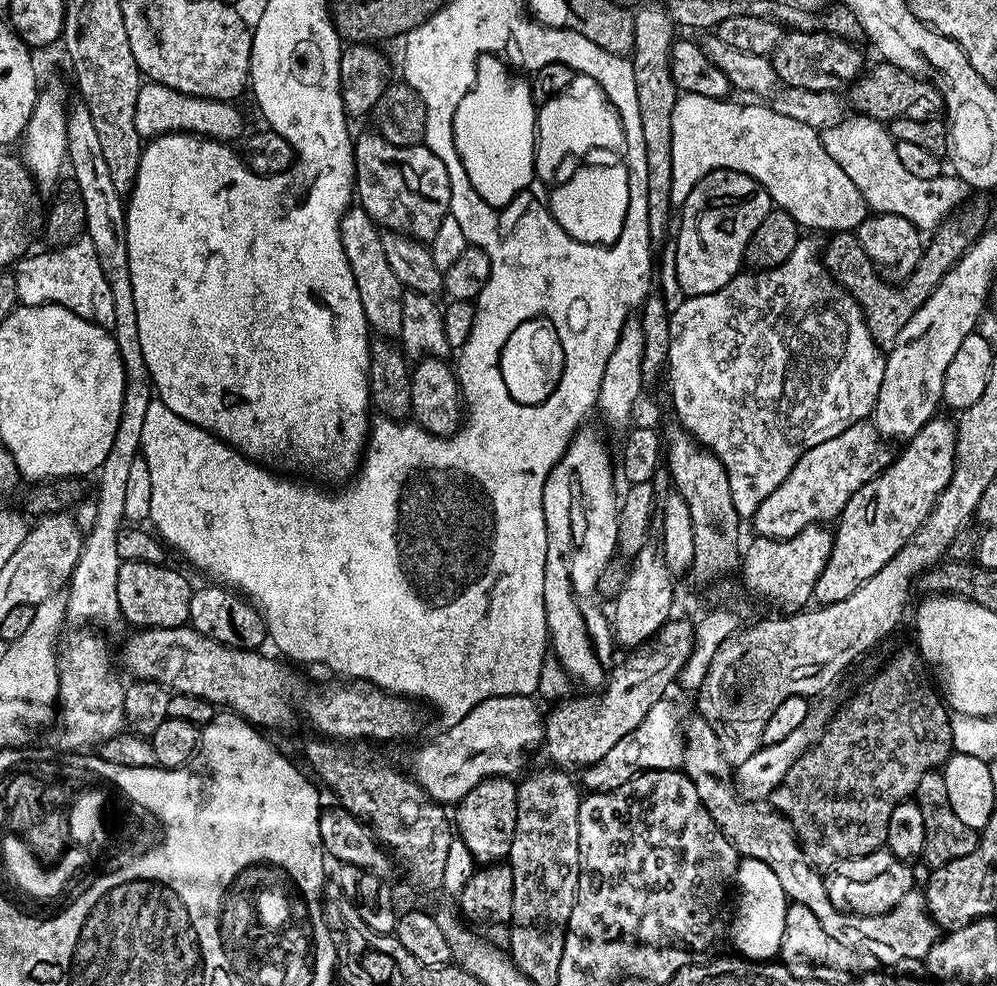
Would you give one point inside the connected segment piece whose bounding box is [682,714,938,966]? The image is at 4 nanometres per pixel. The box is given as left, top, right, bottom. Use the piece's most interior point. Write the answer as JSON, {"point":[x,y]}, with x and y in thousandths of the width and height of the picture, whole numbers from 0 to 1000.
{"point":[761,844]}

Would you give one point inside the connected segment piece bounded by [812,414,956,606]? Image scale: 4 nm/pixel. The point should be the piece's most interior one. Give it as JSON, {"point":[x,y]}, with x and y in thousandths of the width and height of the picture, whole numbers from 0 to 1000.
{"point":[883,525]}

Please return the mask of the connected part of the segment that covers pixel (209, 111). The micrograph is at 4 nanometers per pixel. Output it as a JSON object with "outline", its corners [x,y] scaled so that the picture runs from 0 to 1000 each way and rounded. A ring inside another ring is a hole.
{"outline":[[[144,83],[138,91],[134,128],[138,128],[141,140],[155,140],[172,134],[191,134],[194,138],[208,138],[210,142],[237,144],[247,134],[245,118],[236,110],[237,108],[228,101],[208,101],[185,95],[165,85]]]}

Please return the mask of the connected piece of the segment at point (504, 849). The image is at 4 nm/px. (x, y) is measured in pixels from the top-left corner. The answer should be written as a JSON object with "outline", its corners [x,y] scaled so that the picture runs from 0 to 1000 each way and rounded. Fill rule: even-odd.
{"outline":[[[492,787],[479,793],[479,797],[475,797],[475,801],[471,801],[471,805],[464,807],[456,816],[456,847],[467,856],[478,877],[488,878],[505,873],[509,869],[516,854],[516,838],[520,834],[519,798],[517,790]]]}

